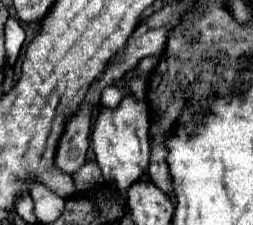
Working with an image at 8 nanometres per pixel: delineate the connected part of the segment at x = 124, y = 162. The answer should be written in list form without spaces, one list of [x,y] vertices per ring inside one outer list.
[[[123,97],[121,105],[117,109],[107,109],[103,107],[93,123],[93,133],[91,133],[91,143],[93,143],[93,153],[95,161],[103,173],[105,183],[119,191],[127,191],[133,183],[141,181],[147,175],[149,167],[149,111],[143,101],[135,101],[133,97]]]

